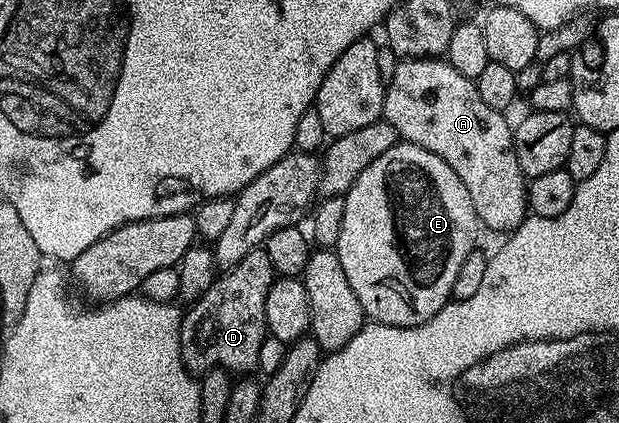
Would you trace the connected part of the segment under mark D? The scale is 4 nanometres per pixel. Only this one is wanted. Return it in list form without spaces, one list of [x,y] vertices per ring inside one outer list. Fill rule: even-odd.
[[[259,247],[234,268],[222,271],[207,294],[188,305],[189,312],[187,308],[181,318],[181,353],[190,374],[204,374],[213,368],[223,368],[230,374],[258,371],[259,348],[267,335],[267,292],[274,279],[271,258],[264,247]]]

